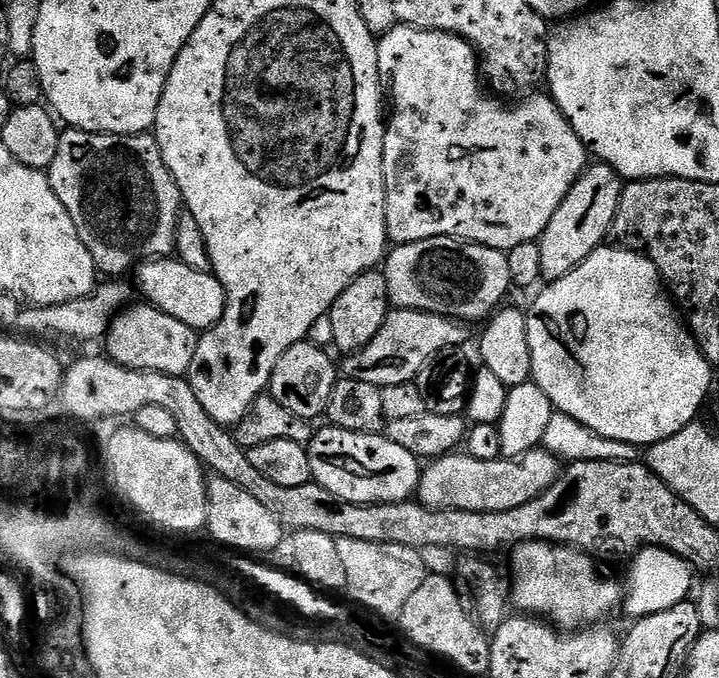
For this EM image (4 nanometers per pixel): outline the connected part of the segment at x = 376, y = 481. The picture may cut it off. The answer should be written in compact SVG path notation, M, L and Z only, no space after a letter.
M324 426L306 447L313 481L346 502L397 504L417 495L421 457L410 454L410 450L406 450L406 446L398 446L398 442L390 442L387 435Z

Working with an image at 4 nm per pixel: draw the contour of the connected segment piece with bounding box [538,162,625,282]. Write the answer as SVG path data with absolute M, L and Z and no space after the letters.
M589 163L570 190L570 194L566 194L562 206L554 210L550 226L546 226L539 238L538 243L542 250L542 277L545 281L560 280L570 274L570 270L586 262L586 258L590 258L590 254L594 254L594 250L609 239L624 186L625 181L610 165Z

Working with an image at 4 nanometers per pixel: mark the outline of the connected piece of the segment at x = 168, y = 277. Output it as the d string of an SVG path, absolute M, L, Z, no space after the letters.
M161 258L146 260L139 265L140 292L145 301L152 307L170 314L170 318L178 318L178 322L186 322L186 326L197 330L213 328L224 313L228 299L224 296L224 288L218 278L211 272L190 270L178 258Z

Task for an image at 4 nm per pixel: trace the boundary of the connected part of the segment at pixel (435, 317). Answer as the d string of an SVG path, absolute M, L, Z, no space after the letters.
M393 307L386 322L382 322L382 330L370 338L365 348L343 357L343 375L349 380L370 382L370 386L381 389L413 383L422 366L430 363L442 350L464 348L467 345L468 328L467 323L453 320L450 316Z

